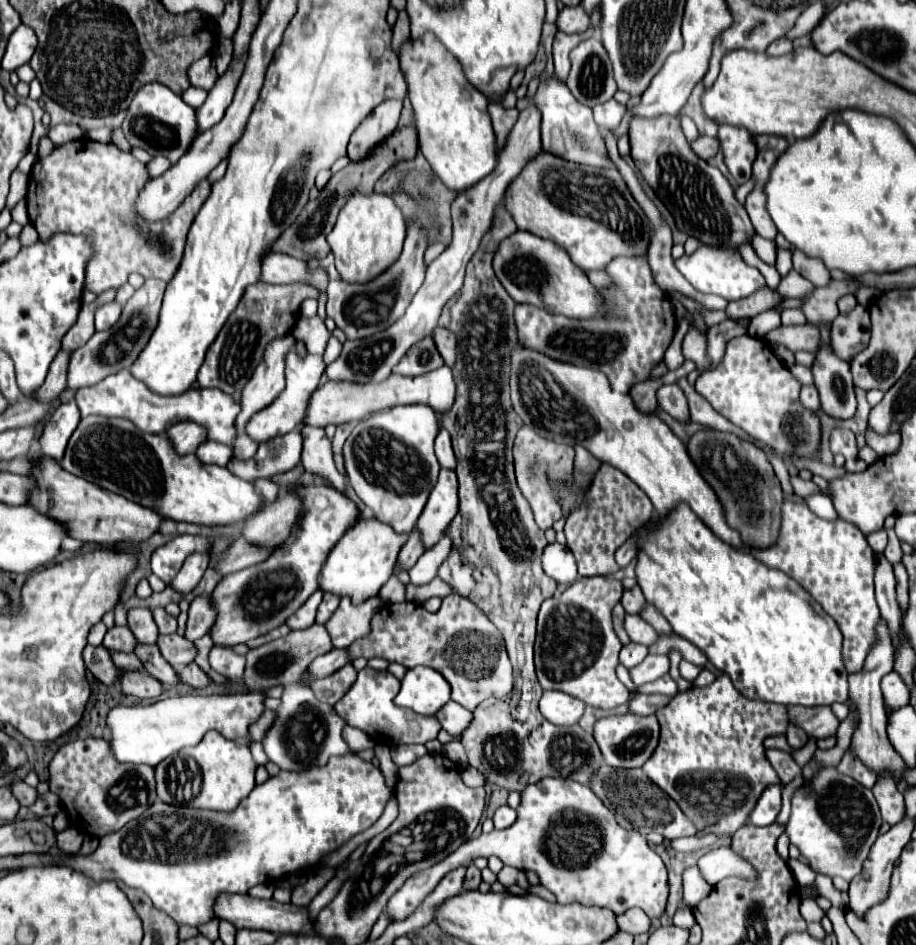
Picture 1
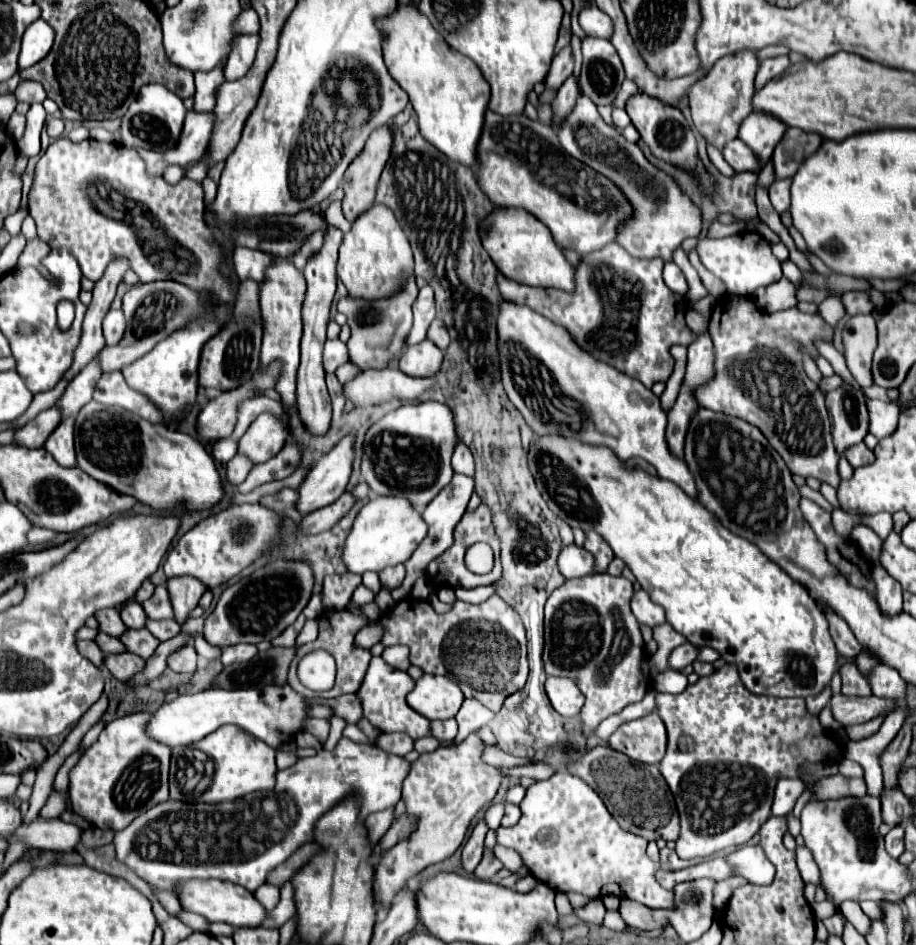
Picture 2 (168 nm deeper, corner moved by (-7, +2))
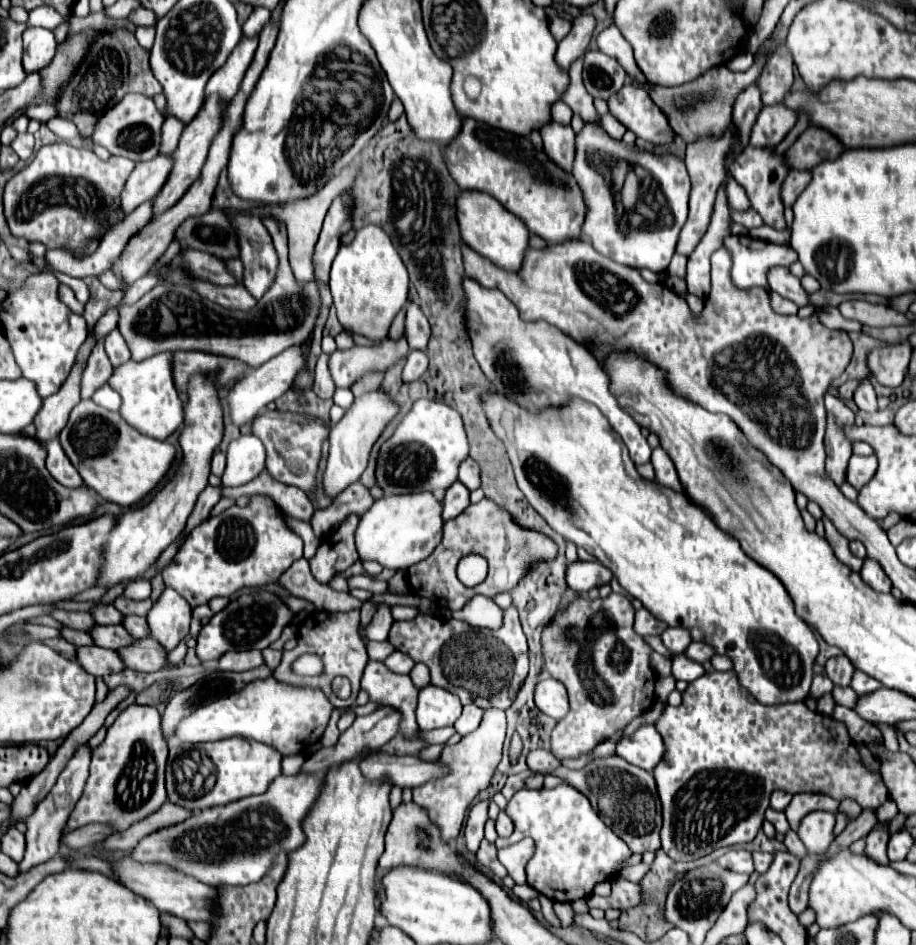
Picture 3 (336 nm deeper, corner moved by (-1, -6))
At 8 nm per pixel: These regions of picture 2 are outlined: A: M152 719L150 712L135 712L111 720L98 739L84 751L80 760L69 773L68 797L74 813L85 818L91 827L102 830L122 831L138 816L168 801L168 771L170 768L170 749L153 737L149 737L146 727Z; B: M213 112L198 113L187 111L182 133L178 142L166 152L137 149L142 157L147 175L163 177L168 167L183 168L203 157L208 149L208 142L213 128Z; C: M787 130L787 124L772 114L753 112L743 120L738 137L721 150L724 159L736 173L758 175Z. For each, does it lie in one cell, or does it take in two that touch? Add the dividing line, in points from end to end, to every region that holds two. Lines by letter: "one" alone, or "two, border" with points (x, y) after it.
A: one
B: one
C: two, border (736, 137), (741, 139), (750, 148), (762, 165)

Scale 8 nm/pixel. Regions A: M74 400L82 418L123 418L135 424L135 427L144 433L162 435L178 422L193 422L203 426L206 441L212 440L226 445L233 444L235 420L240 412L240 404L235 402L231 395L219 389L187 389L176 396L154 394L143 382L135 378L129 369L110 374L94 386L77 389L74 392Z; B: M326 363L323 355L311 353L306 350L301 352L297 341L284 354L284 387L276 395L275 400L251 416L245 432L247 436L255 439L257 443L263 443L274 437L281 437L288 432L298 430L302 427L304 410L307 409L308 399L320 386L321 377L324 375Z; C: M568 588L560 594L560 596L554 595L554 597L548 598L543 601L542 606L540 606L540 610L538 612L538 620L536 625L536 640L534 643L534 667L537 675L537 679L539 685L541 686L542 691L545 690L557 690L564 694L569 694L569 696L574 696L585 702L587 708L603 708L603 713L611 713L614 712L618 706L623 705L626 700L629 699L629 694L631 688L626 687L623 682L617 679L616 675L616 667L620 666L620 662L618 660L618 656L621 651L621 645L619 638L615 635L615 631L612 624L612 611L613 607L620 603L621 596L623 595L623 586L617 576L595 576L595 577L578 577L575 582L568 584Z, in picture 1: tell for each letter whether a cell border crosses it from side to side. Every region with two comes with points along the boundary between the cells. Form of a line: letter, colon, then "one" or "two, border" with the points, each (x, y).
A: one
B: one
C: one

